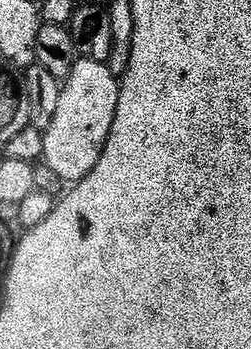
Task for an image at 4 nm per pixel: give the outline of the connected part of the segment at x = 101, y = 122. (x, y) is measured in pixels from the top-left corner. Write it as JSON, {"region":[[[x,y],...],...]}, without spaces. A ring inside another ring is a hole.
{"region":[[[81,57],[75,63],[71,75],[61,87],[59,108],[51,118],[51,127],[43,130],[45,135],[45,155],[43,164],[51,167],[64,183],[82,181],[107,147],[111,135],[111,123],[115,123],[115,111],[119,107],[119,78],[111,75],[108,64],[104,61],[92,61]]]}

